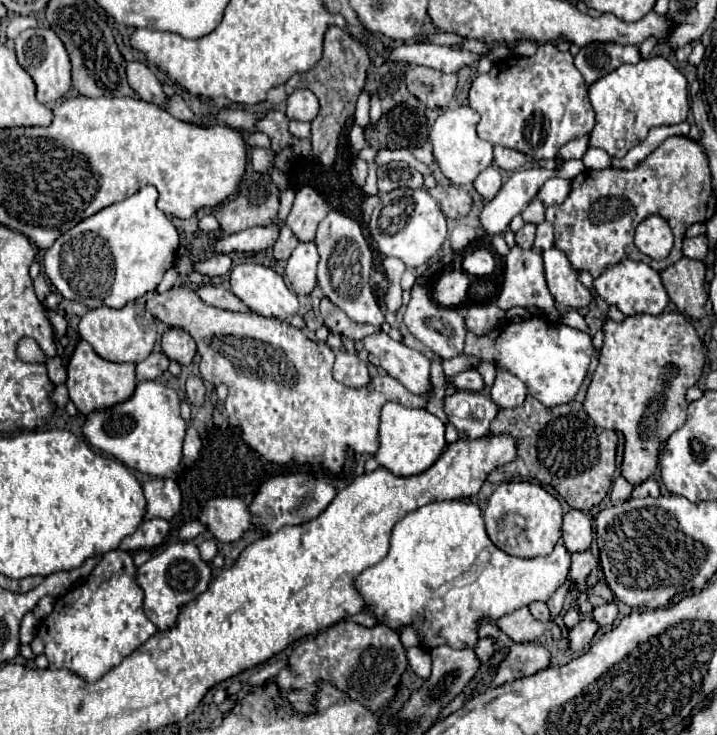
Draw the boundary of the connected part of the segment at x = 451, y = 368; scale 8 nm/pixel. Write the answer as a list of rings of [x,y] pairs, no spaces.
[[[457,356],[450,360],[445,360],[442,363],[444,373],[451,378],[459,372],[476,369],[479,360],[474,356]]]

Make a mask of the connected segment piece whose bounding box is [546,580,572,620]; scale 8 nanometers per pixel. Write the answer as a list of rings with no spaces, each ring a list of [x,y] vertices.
[[[567,580],[561,587],[559,587],[555,591],[555,593],[553,593],[553,595],[546,602],[551,613],[551,620],[554,620],[557,615],[561,613],[565,597],[571,584],[572,581]]]

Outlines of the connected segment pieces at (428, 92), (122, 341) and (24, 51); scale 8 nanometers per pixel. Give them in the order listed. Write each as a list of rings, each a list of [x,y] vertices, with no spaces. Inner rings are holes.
[[[409,67],[407,89],[427,107],[445,107],[455,93],[457,75],[447,75],[429,67]]]
[[[133,301],[123,309],[109,309],[105,305],[89,309],[79,321],[79,335],[99,357],[113,363],[139,363],[153,351],[157,341],[155,317],[145,309],[143,301]]]
[[[35,27],[35,29],[23,31],[15,39],[15,51],[17,51],[19,65],[33,77],[33,81],[37,85],[37,101],[47,105],[47,103],[61,99],[69,91],[69,87],[71,87],[69,57],[65,55],[65,47],[63,47],[61,39],[51,29]]]

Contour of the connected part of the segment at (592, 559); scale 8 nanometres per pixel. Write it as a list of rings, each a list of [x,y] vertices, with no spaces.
[[[587,549],[585,553],[573,553],[573,563],[569,569],[569,579],[575,581],[575,587],[581,587],[591,573],[591,569],[597,565],[599,557],[593,549]]]

